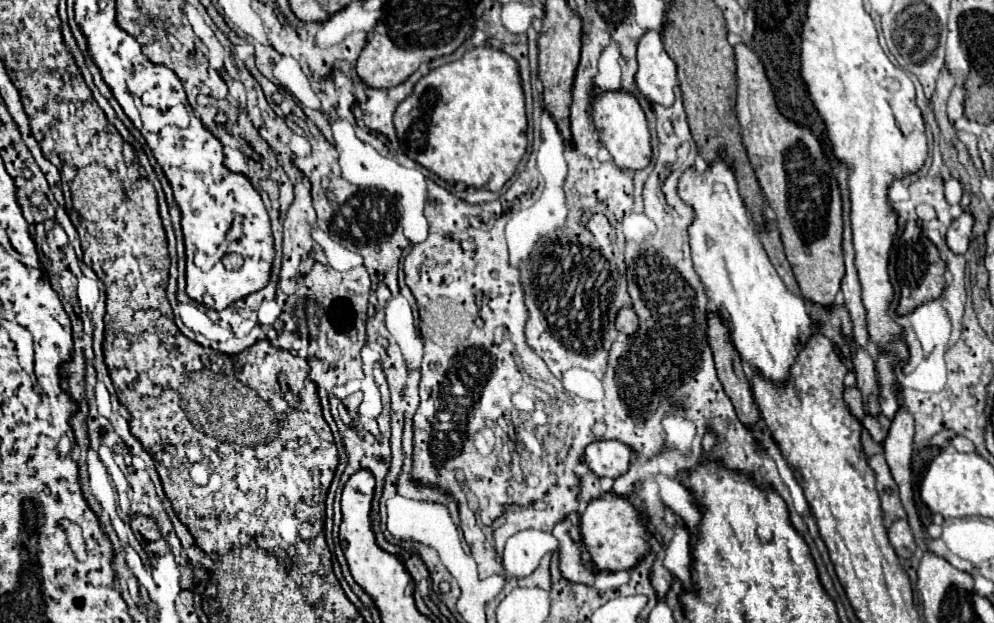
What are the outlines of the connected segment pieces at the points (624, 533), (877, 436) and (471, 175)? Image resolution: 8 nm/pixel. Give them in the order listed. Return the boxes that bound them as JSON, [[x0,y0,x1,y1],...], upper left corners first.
[[580,498,646,572],[862,414,890,442],[394,46,526,192]]

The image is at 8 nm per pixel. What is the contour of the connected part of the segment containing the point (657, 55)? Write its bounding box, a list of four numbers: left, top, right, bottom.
[636,30,678,106]

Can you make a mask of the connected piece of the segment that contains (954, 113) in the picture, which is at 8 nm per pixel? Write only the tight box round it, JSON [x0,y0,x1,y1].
[946,88,964,122]

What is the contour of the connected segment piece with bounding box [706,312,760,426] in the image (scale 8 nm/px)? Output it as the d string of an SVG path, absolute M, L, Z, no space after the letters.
M716 312L708 314L706 324L708 324L706 336L708 336L710 348L714 352L718 378L720 378L726 394L730 396L738 418L746 426L750 426L752 422L756 422L760 418L760 412L754 404L750 384L748 384L746 372L742 368L740 354L736 352L736 348L732 348L732 342L728 340L728 332L724 332L724 322L720 320L720 316L716 316Z

